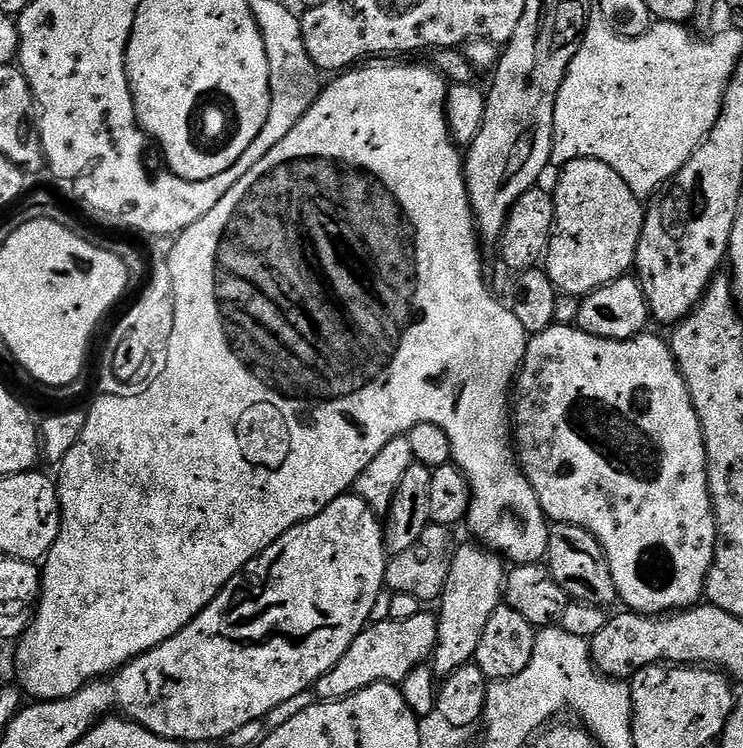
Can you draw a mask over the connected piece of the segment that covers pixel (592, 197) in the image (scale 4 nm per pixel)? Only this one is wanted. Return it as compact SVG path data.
M575 160L559 172L554 187L556 224L548 243L546 271L557 293L583 298L633 271L646 208L606 162Z

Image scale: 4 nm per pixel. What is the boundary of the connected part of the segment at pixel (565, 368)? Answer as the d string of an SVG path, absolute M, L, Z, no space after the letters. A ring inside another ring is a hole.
M552 324L529 339L524 363L514 381L514 447L520 468L526 474L544 515L552 524L573 524L590 530L598 538L608 559L610 574L614 578L616 595L625 609L641 612L643 616L663 616L669 612L682 612L694 608L705 599L708 575L716 557L716 515L712 509L712 495L708 489L708 459L706 442L690 390L684 375L676 365L672 345L660 336L641 334L625 340L598 338L586 334L570 324Z

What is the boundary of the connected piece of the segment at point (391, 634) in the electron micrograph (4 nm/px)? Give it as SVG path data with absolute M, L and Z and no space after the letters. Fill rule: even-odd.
M422 610L414 614L414 618L405 620L387 619L381 624L369 623L364 632L354 638L350 650L346 650L346 654L342 654L334 667L316 683L315 699L320 702L341 700L366 686L383 683L399 685L406 674L410 674L410 670L431 657L437 638L436 616L428 613L428 610Z

